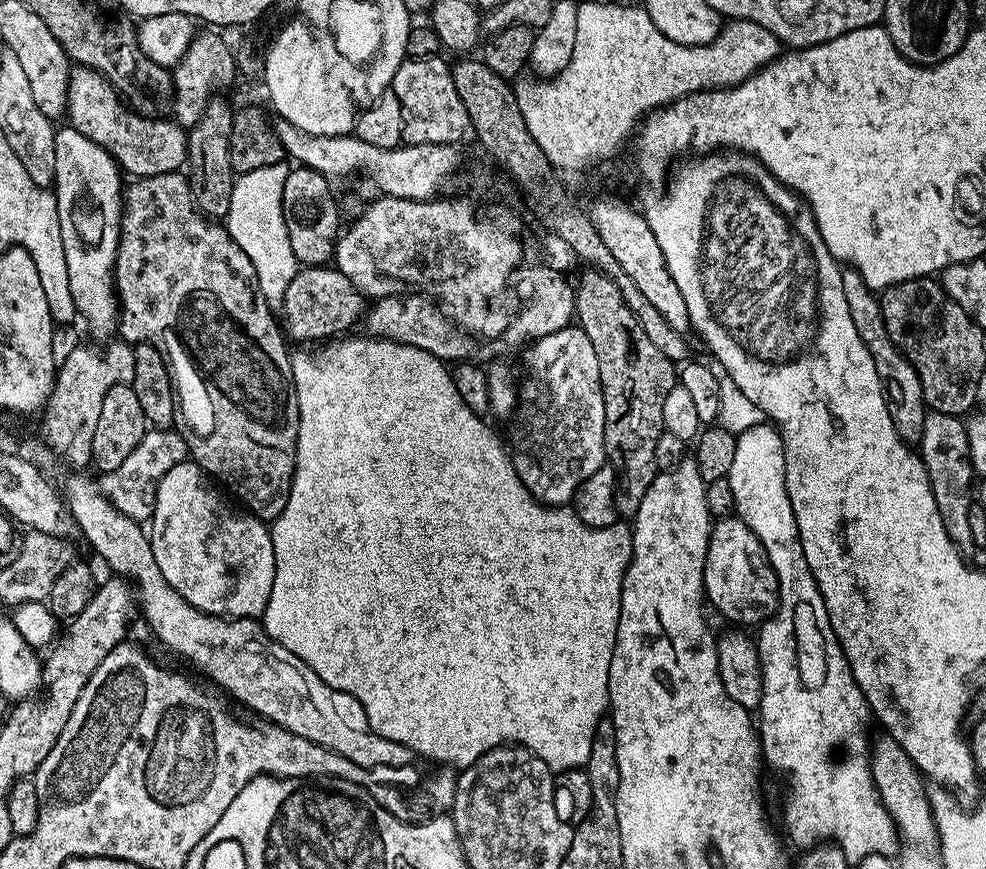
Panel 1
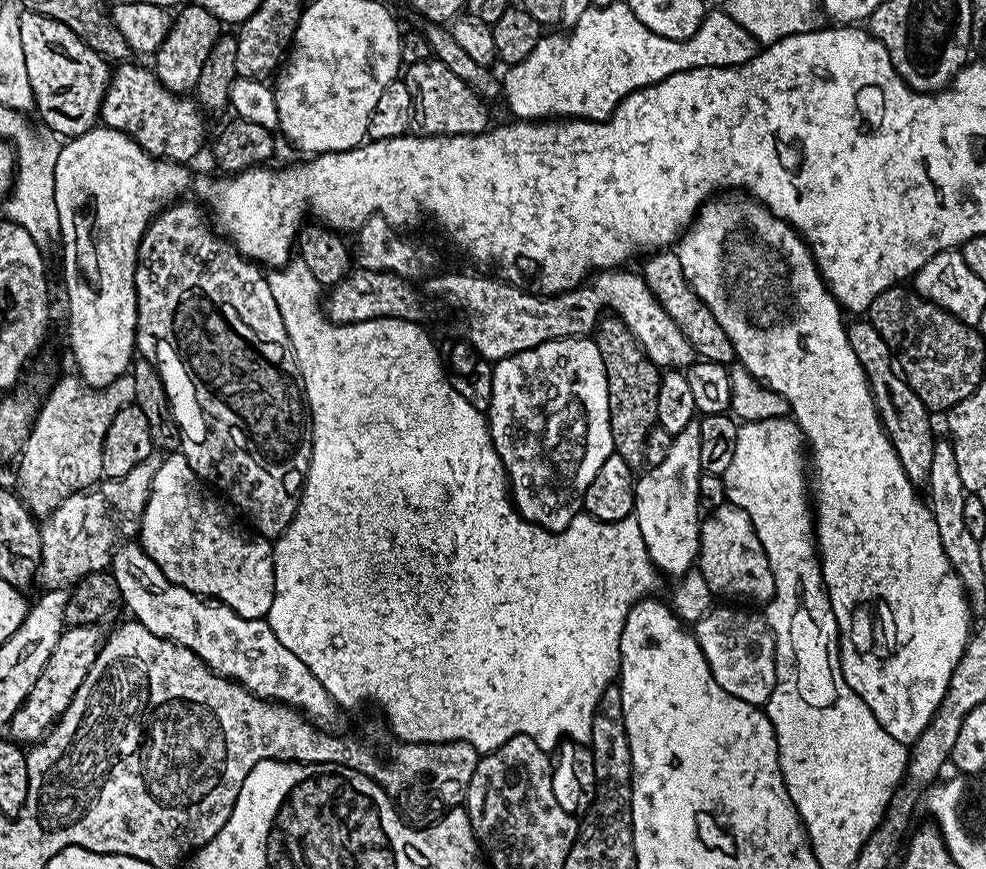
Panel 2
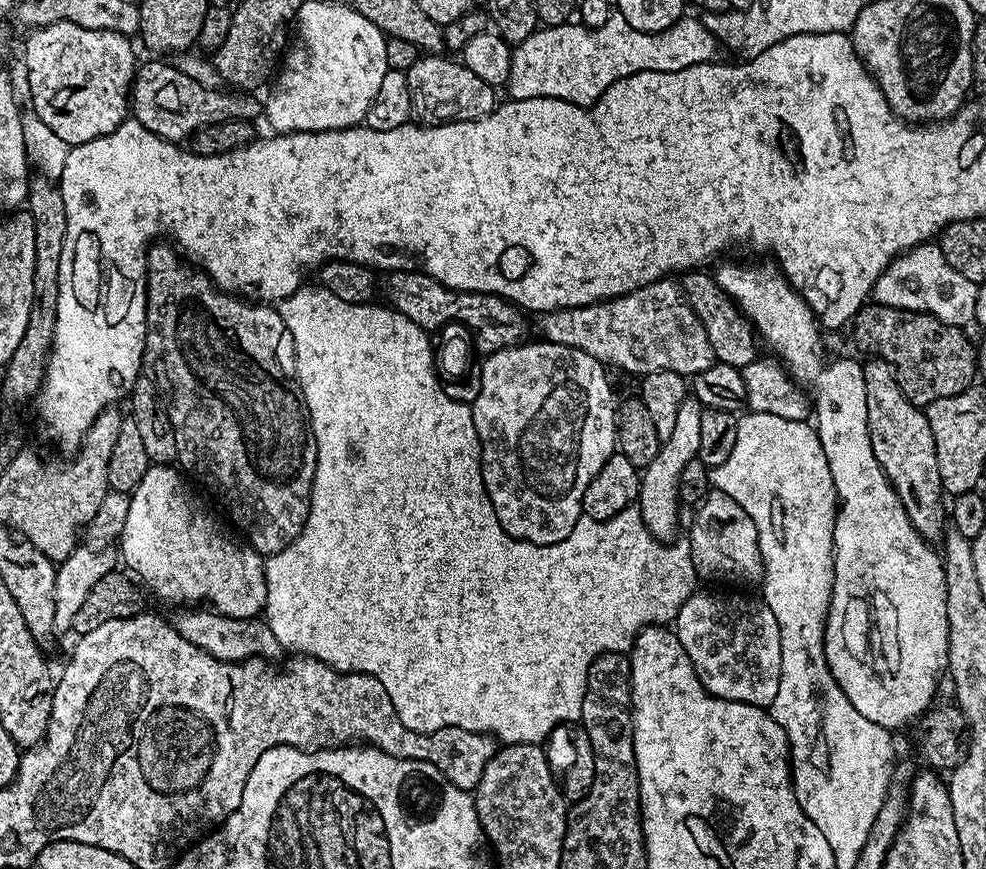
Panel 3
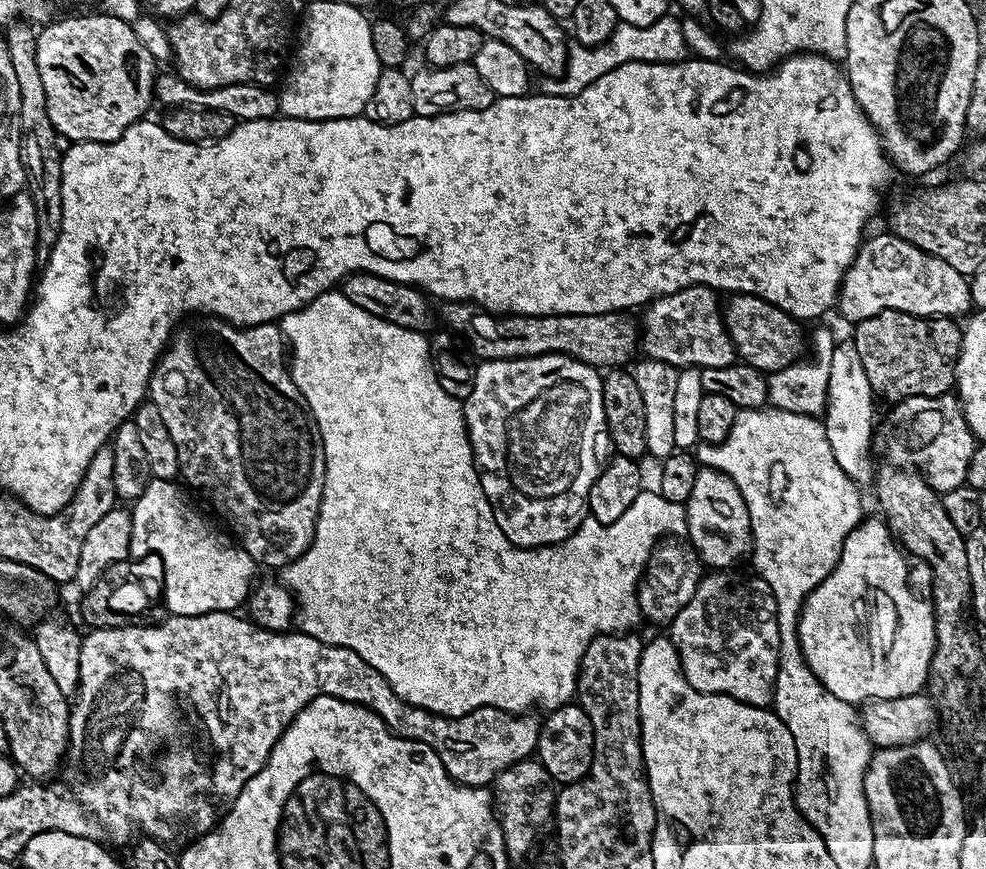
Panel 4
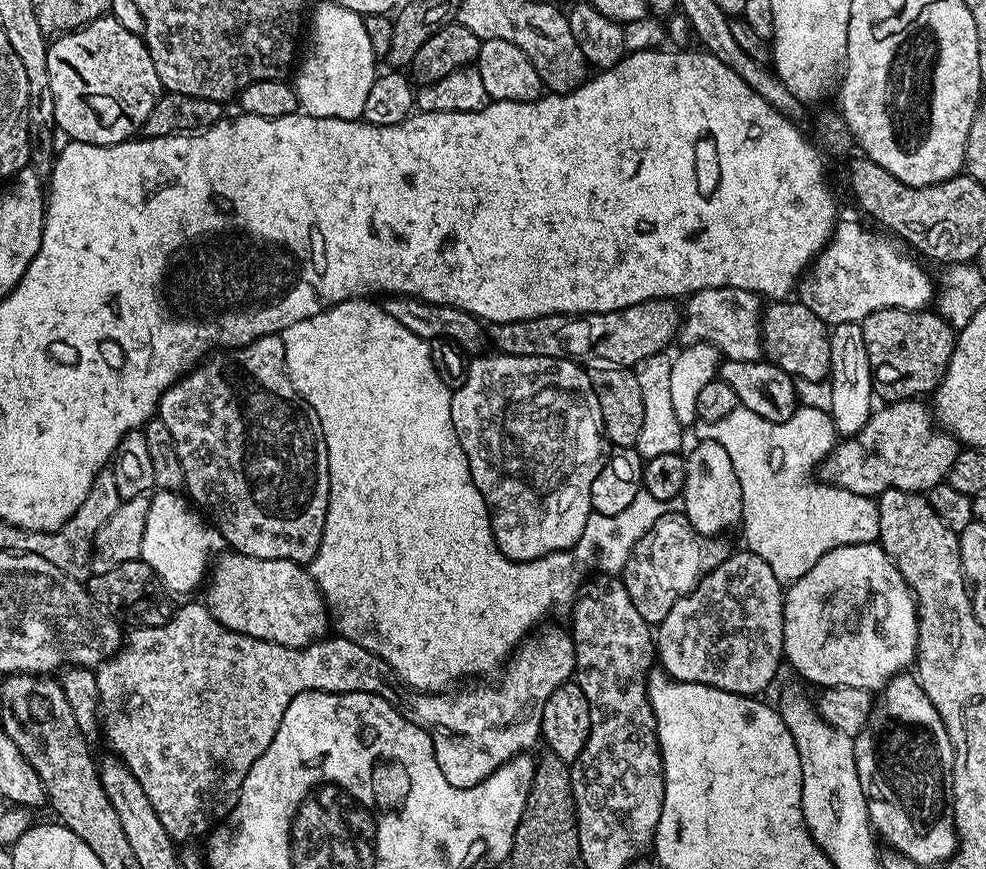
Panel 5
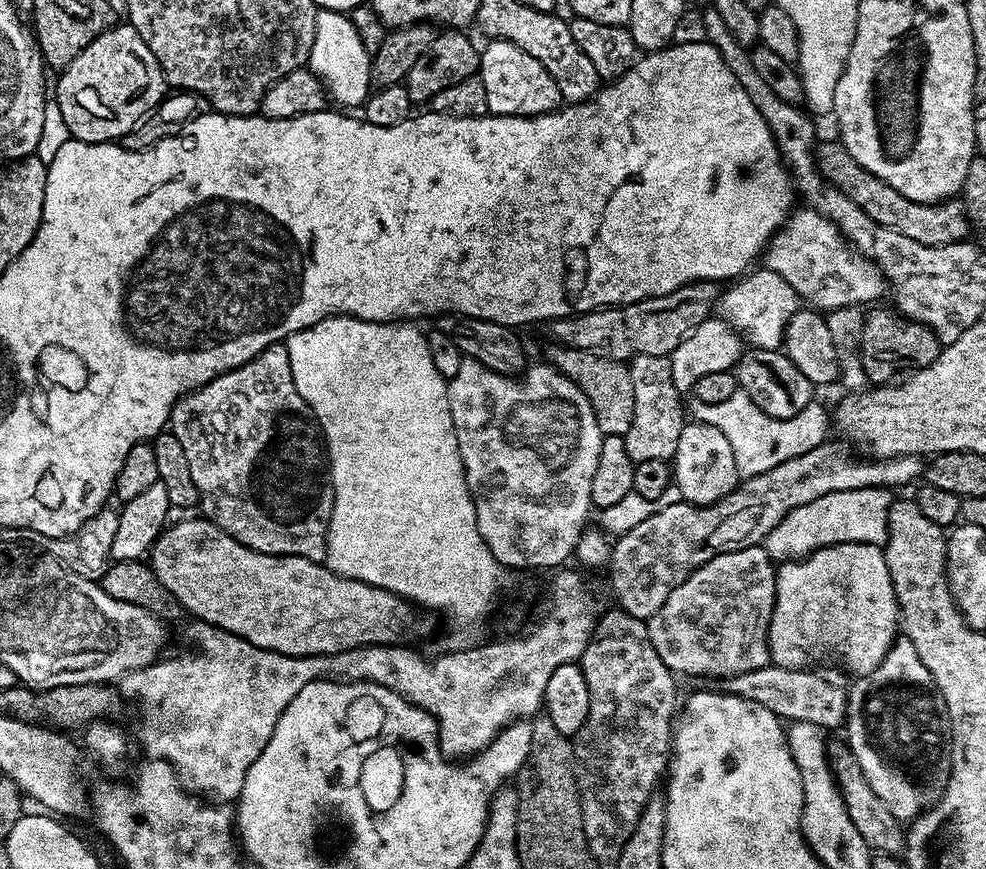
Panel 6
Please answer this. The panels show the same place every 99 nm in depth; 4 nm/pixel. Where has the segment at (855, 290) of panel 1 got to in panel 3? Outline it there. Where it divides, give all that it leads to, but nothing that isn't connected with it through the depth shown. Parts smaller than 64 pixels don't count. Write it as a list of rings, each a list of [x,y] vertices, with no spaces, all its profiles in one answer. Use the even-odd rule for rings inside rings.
[[[868,358],[862,365],[866,386],[866,426],[874,458],[878,458],[886,478],[898,494],[914,530],[923,540],[939,541],[946,531],[946,502],[944,506],[934,434],[930,431],[925,409],[912,404],[910,398],[902,394],[902,386],[898,386],[898,378],[894,378],[894,370],[890,370],[885,360]]]

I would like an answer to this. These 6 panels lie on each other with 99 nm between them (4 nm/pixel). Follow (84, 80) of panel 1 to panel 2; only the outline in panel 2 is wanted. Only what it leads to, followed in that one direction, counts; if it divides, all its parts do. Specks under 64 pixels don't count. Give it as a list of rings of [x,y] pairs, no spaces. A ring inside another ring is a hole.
[[[121,63],[117,67],[120,69],[111,73],[104,100],[100,104],[99,119],[103,127],[126,133],[151,156],[187,165],[204,144],[205,113],[195,99],[171,92],[151,67],[143,68],[132,63]]]

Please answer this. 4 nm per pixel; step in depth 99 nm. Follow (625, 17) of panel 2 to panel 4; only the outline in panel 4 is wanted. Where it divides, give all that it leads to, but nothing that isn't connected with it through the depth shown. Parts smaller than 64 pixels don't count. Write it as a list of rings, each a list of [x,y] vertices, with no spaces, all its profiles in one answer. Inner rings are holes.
[[[669,14],[658,18],[658,22],[654,22],[650,26],[630,26],[619,23],[614,34],[610,34],[610,38],[605,44],[599,44],[593,48],[587,48],[581,44],[569,47],[568,61],[564,67],[563,76],[545,79],[543,81],[544,88],[542,88],[543,95],[573,96],[586,90],[586,86],[590,86],[590,82],[598,82],[598,78],[602,78],[602,74],[610,74],[610,70],[614,70],[626,62],[676,64],[680,60],[689,59],[688,36],[674,16]]]

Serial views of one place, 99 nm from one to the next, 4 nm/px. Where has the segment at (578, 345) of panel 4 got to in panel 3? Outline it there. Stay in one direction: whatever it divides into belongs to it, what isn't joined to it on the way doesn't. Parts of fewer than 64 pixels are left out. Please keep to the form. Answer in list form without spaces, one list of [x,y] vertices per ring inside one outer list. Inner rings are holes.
[[[389,272],[385,280],[382,292],[388,295],[387,303],[429,334],[439,333],[448,324],[461,324],[472,333],[472,343],[480,354],[515,348],[527,337],[529,317],[503,296],[447,288],[425,272]]]

